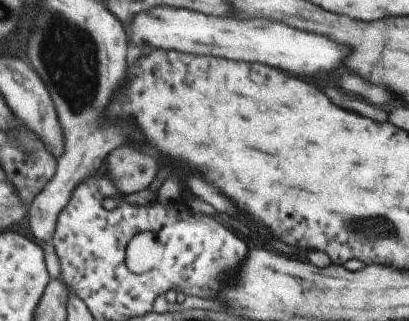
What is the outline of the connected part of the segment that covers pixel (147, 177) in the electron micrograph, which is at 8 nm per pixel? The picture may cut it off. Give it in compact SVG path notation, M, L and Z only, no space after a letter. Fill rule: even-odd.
M118 147L108 155L108 171L116 187L132 195L152 185L156 177L156 159L132 147Z

